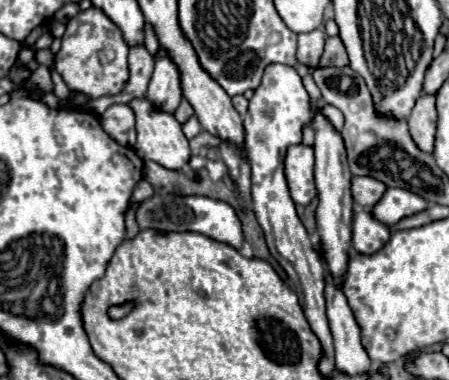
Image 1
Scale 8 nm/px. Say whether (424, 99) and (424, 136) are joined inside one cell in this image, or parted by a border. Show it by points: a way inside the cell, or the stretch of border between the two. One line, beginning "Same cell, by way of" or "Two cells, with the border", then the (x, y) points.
Same cell, by way of (423, 118)

